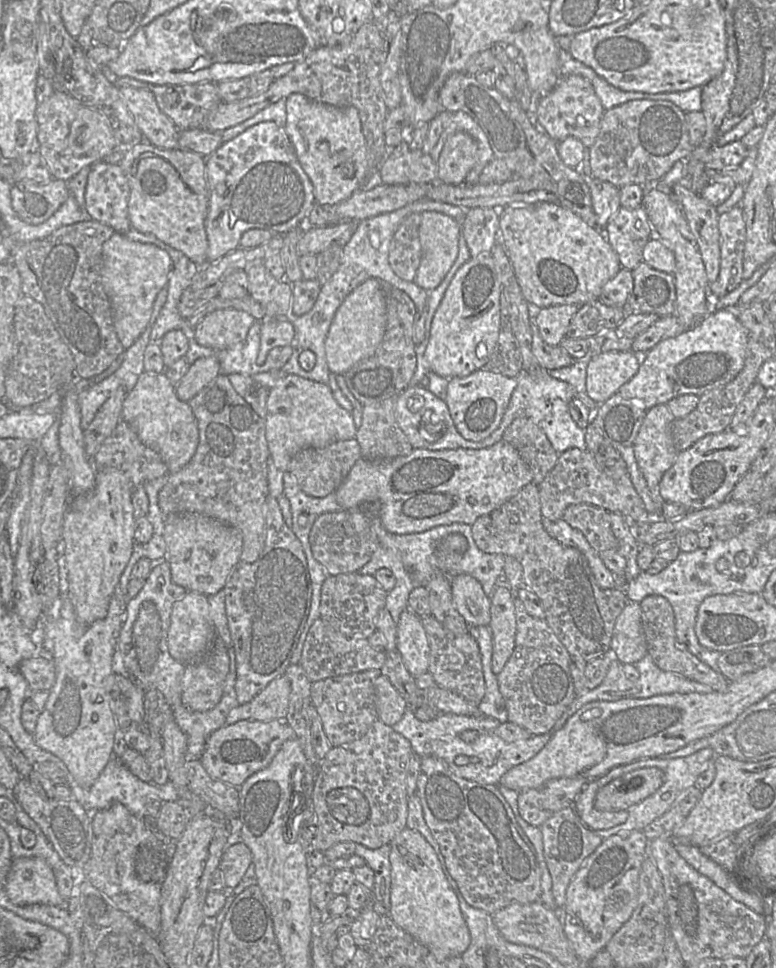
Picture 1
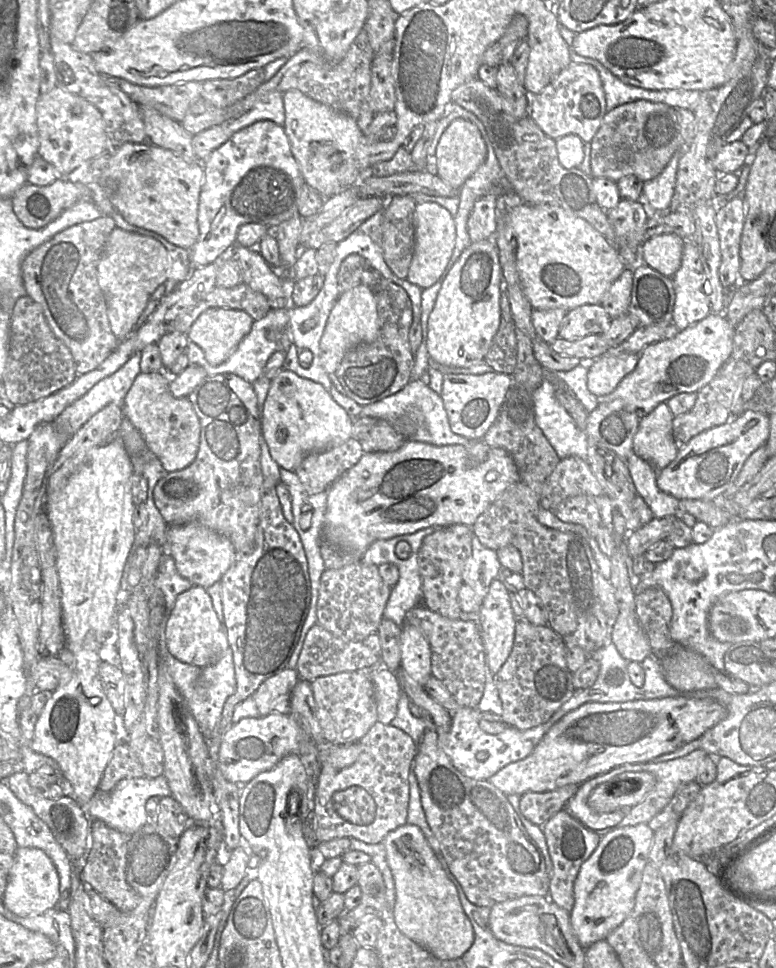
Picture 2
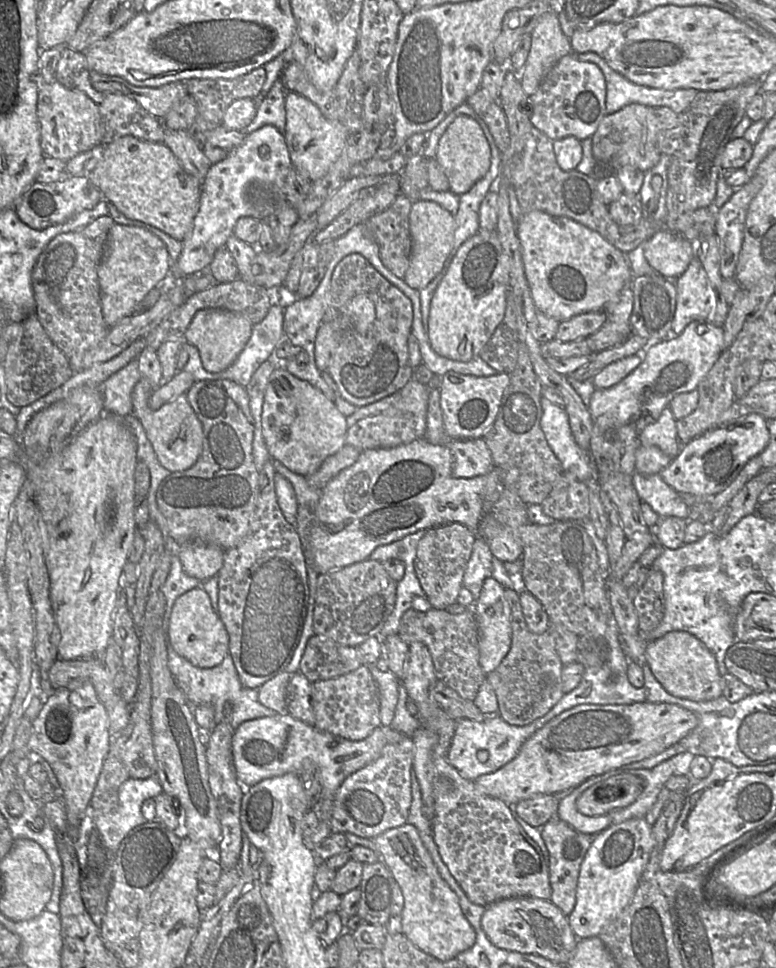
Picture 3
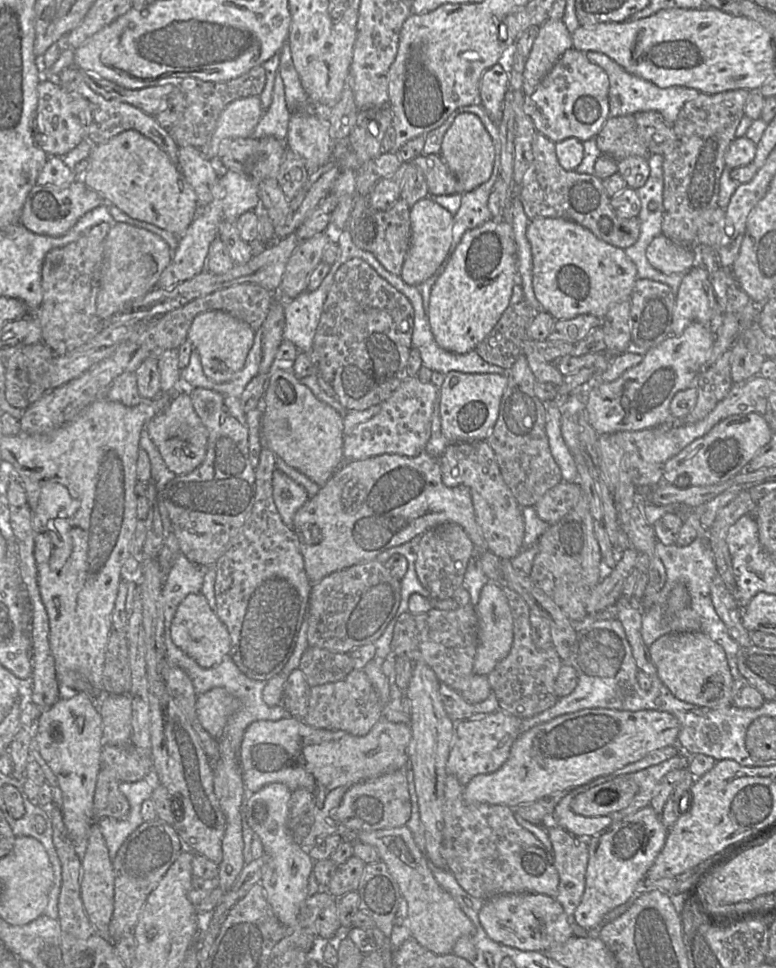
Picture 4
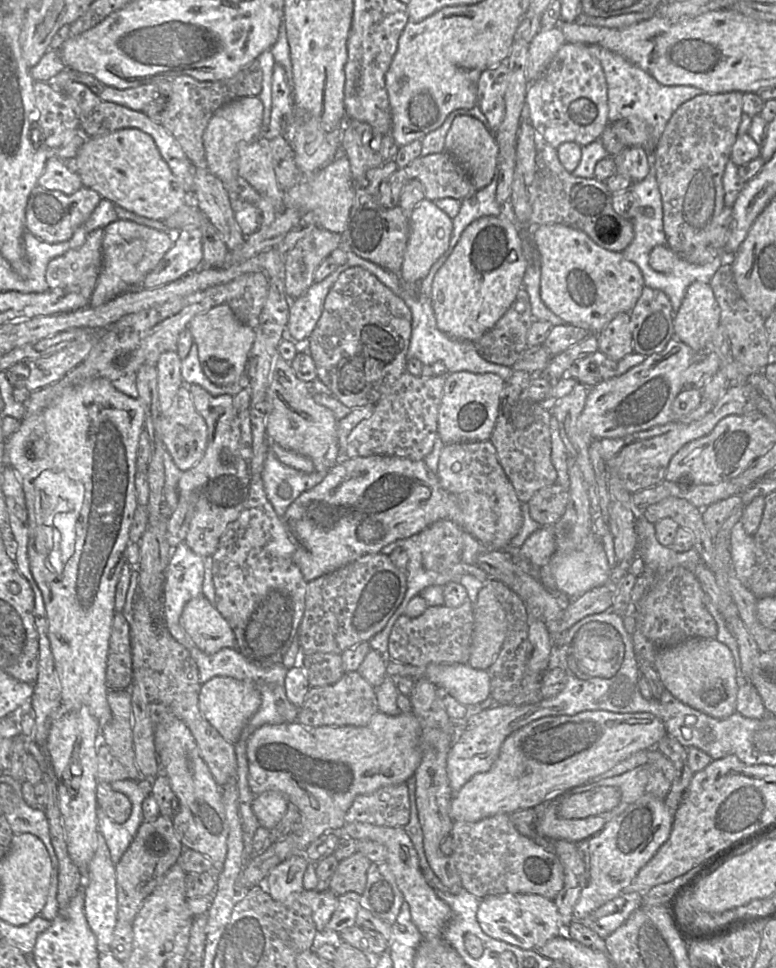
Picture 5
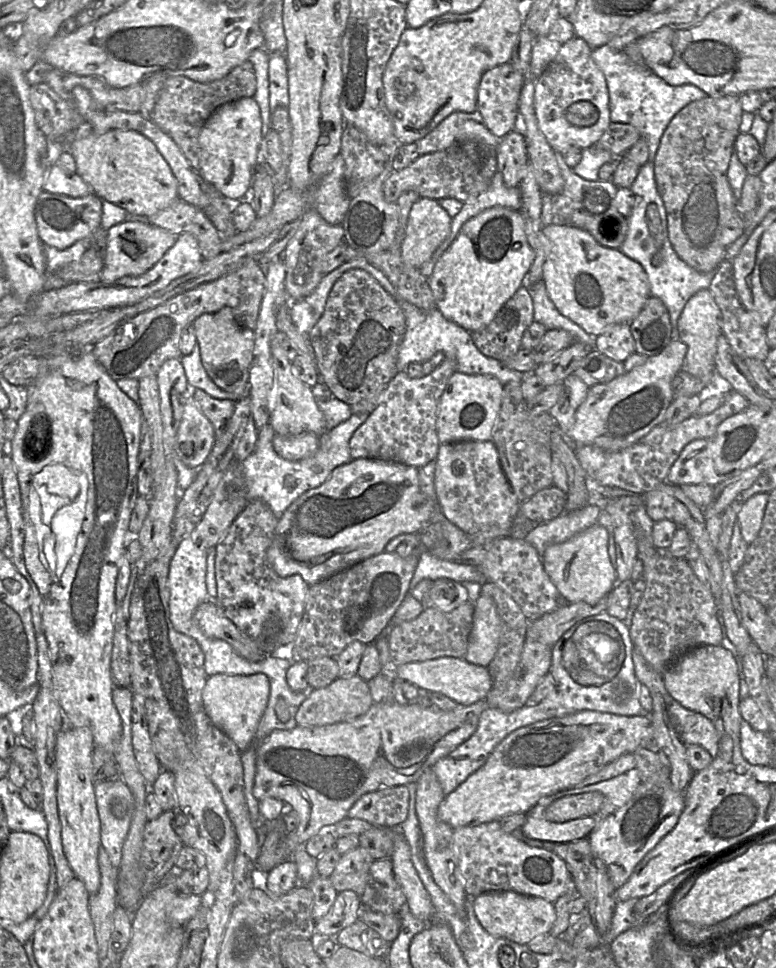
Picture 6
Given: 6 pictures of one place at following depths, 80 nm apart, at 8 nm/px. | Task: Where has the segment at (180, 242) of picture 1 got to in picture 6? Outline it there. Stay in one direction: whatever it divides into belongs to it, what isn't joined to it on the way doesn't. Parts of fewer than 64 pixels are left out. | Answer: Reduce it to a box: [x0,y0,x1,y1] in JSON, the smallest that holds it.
[66,130,179,217]

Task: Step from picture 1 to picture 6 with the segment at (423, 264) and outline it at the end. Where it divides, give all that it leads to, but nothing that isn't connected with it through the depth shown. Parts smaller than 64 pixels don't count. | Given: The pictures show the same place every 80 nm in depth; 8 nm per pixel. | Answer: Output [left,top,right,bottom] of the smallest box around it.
[401,198,452,269]

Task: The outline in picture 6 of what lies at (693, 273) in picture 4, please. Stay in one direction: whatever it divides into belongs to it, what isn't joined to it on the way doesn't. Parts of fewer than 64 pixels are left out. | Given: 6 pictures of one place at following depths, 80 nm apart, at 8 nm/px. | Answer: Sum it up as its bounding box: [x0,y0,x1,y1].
[677,289,722,384]

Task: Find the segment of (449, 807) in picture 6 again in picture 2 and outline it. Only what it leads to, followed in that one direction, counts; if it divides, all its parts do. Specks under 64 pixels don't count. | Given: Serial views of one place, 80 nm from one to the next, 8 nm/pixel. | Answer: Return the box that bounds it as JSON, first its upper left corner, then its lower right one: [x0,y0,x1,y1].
[488,694,726,796]

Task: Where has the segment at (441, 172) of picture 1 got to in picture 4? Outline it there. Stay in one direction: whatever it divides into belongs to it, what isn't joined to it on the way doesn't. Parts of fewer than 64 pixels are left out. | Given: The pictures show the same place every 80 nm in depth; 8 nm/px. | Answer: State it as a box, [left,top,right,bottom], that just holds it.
[439,113,495,194]

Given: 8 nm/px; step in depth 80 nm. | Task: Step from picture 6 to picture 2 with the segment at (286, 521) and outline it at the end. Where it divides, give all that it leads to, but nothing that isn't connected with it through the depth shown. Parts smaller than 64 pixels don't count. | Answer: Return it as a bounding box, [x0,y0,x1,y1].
[321,440,520,558]

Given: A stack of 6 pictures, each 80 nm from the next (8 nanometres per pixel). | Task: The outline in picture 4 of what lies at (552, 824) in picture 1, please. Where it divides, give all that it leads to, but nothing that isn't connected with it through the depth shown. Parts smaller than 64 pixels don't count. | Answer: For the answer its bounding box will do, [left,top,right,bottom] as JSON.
[547,825,588,918]

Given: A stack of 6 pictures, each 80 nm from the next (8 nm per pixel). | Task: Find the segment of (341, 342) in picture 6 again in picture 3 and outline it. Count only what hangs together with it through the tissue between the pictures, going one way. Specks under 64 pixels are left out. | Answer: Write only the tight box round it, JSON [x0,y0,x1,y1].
[322,254,414,408]

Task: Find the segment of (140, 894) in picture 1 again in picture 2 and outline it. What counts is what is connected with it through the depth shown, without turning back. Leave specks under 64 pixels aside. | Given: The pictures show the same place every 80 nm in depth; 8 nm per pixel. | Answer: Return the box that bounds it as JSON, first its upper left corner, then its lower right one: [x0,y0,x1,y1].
[80,820,139,912]

